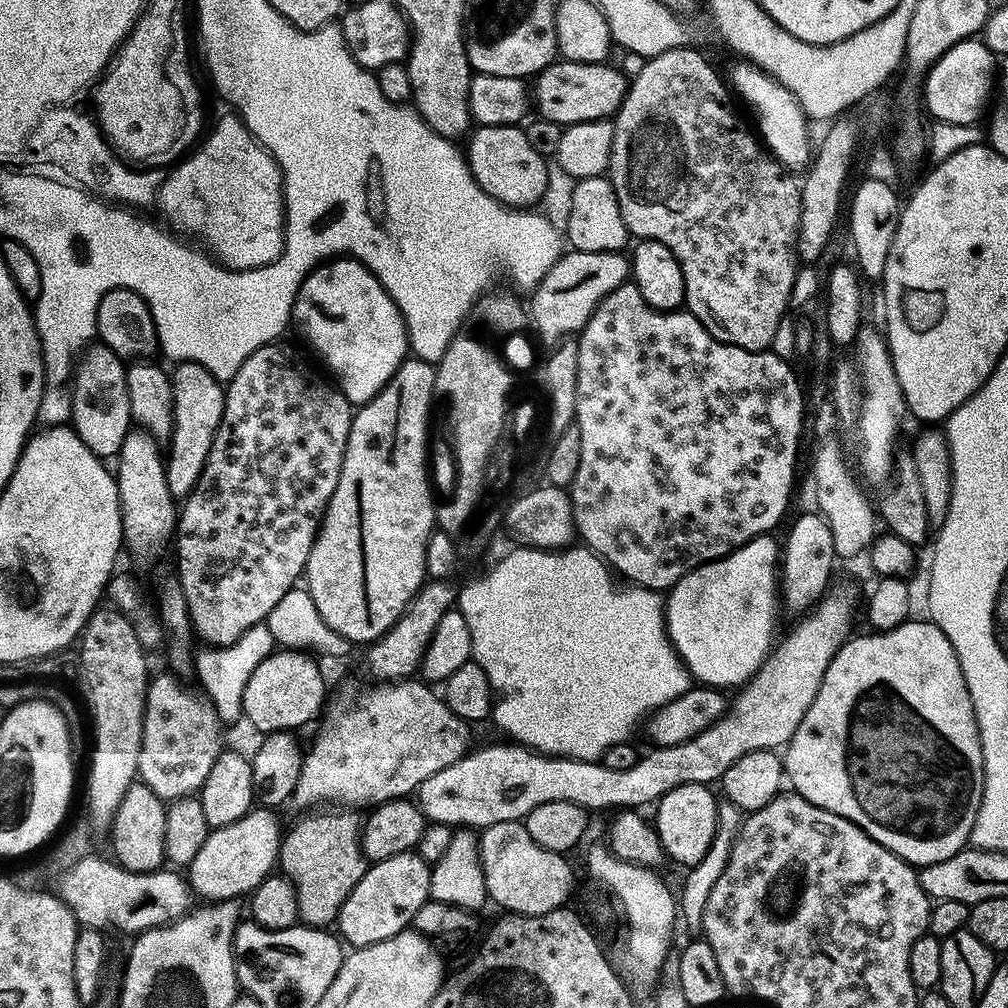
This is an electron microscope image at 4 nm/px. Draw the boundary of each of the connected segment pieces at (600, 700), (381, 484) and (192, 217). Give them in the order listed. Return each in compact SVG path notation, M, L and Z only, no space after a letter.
M523 546L513 547L513 552L508 552L481 580L476 580L473 584L468 584L458 592L458 610L466 618L466 626L470 626L470 638L472 639L472 654L476 663L482 666L482 670L486 670L488 681L492 687L492 695L494 697L494 707L490 717L491 723L496 723L502 731L505 732L505 737L511 738L515 743L525 745L535 751L543 752L549 756L568 756L571 760L594 760L599 761L603 757L604 752L615 744L622 744L633 739L632 735L636 732L636 727L643 725L648 717L653 712L658 711L662 706L666 706L666 702L674 702L674 698L678 698L687 688L690 687L690 677L688 669L684 666L684 661L673 648L672 643L668 641L668 634L664 627L664 606L666 603L665 597L659 591L651 588L642 588L639 586L628 586L628 589L623 592L620 588L615 588L612 585L613 573L610 571L607 564L587 546L569 546L563 550L545 550L542 548L525 548Z
M405 358L398 366L398 370L382 386L380 393L369 400L367 404L359 405L355 409L350 426L350 434L346 442L344 451L344 461L342 470L338 478L338 486L330 498L326 509L326 515L319 525L315 542L311 546L310 557L307 559L305 568L304 586L311 596L322 620L336 631L341 637L347 639L352 644L362 642L369 644L380 639L396 624L398 618L412 603L412 600L426 583L426 573L428 563L426 562L426 550L428 549L428 539L432 536L436 523L436 507L432 502L432 488L428 485L428 468L424 465L424 447L428 444L428 407L432 404L432 396L436 392L436 370L429 361L415 358Z
M229 112L221 116L212 136L203 141L201 154L189 155L173 167L168 179L168 188L164 188L164 204L172 215L172 220L196 236L208 236L212 248L224 256L224 276L252 276L252 272L264 272L264 268L276 268L288 252L288 168L280 164L280 156L251 132L239 115Z

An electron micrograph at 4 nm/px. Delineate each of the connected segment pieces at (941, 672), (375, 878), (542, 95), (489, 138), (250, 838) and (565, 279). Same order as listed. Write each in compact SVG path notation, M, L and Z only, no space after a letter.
M912 618L889 632L871 634L872 636L853 635L845 640L836 657L830 662L822 678L822 686L814 702L810 702L810 710L806 710L798 730L794 730L792 739L782 752L787 783L799 796L814 802L814 806L822 806L822 810L830 810L854 822L866 835L874 838L874 842L886 846L886 850L913 866L942 862L942 858L950 858L965 849L972 839L972 827L976 825L976 815L984 793L984 755L980 731L970 690L958 662L958 654L941 628L927 619L924 620Z
M415 851L403 852L394 854L394 858L375 861L358 882L358 886L350 890L350 898L346 898L338 917L339 935L345 941L348 939L352 946L364 948L368 944L397 936L411 925L418 910L422 910L432 894L432 869L429 861L416 855Z
M560 58L537 72L534 77L534 108L535 111L536 108L540 111L539 119L567 126L599 120L602 113L608 114L619 108L621 100L624 99L626 84L625 81L620 81L618 69L608 67L601 67L599 64L579 64Z
M485 124L477 127L467 137L466 143L468 168L476 179L476 185L486 195L497 200L499 204L517 210L531 209L543 201L549 161L530 146L530 139L523 127L515 124Z
M256 806L238 818L238 822L211 829L206 842L202 842L202 850L186 865L186 879L193 893L197 897L205 896L205 901L215 902L236 900L255 892L267 876L273 875L280 859L282 827L276 815L273 809Z
M571 249L561 253L554 266L543 276L531 291L531 300L528 300L528 313L532 318L533 327L541 340L552 348L561 340L567 339L584 328L585 322L592 317L593 310L605 297L612 293L618 286L627 283L631 273L631 263L621 252L612 251L578 251Z

